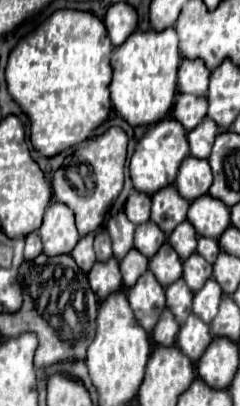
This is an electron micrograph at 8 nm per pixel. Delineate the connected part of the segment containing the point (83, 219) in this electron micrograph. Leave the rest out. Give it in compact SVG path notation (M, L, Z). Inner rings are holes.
M112 126L108 128L104 134L94 136L90 140L84 140L82 144L78 144L74 150L94 150L94 190L92 194L78 194L72 184L66 180L64 170L56 170L54 178L52 178L52 190L54 190L54 200L60 200L64 204L68 204L74 214L76 214L76 228L80 232L80 236L86 236L90 232L96 232L106 218L106 212L110 210L110 206L114 204L114 200L118 198L122 184L124 184L124 162L126 162L126 144L128 144L128 136L122 128Z

